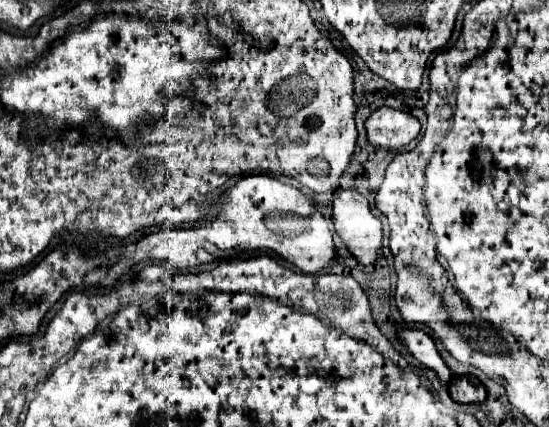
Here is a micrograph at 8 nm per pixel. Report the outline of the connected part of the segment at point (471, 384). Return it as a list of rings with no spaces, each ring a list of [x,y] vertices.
[[[472,374],[454,376],[454,382],[450,382],[448,392],[450,392],[452,400],[456,400],[460,404],[480,404],[486,400],[486,390],[484,390],[482,382]]]

